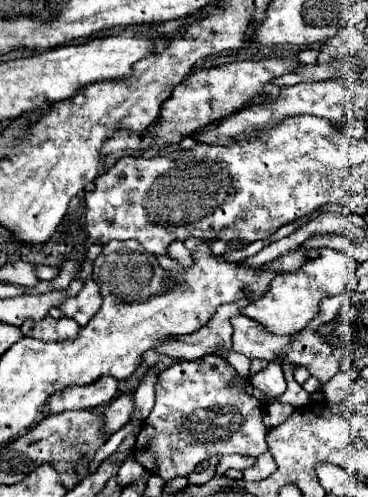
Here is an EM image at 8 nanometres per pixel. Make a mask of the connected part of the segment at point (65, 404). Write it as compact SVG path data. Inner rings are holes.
M104 376L88 386L64 388L64 392L54 392L48 404L42 406L42 414L58 414L64 410L90 410L108 404L114 398L118 382L112 376Z

